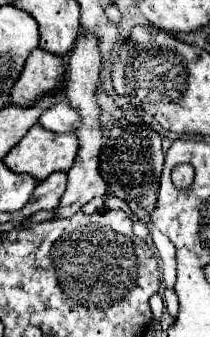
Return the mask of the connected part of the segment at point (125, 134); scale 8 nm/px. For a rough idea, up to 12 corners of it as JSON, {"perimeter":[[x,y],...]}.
{"perimeter":[[144,117],[104,129],[108,193],[150,213],[164,135]]}

